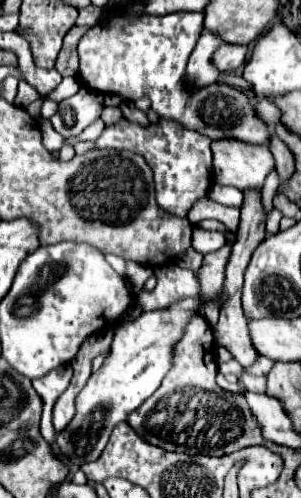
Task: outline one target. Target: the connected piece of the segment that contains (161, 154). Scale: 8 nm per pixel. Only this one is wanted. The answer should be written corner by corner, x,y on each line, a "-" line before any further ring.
124,119
118,125
104,129
96,141
96,147
128,149
132,153
142,155
146,159
146,163
150,165
150,169
154,171
158,205
164,211
178,215
178,217
186,217
192,203
196,199
200,199
212,185
210,141
194,131
186,131
186,129
178,127
178,123
166,123
160,119
158,125
148,125
144,129
144,127

